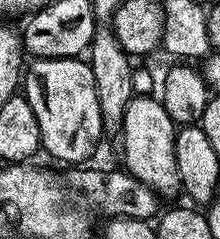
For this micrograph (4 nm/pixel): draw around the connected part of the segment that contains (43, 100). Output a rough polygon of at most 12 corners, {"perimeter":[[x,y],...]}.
{"perimeter":[[81,58],[34,59],[23,95],[42,149],[80,165],[103,137]]}

